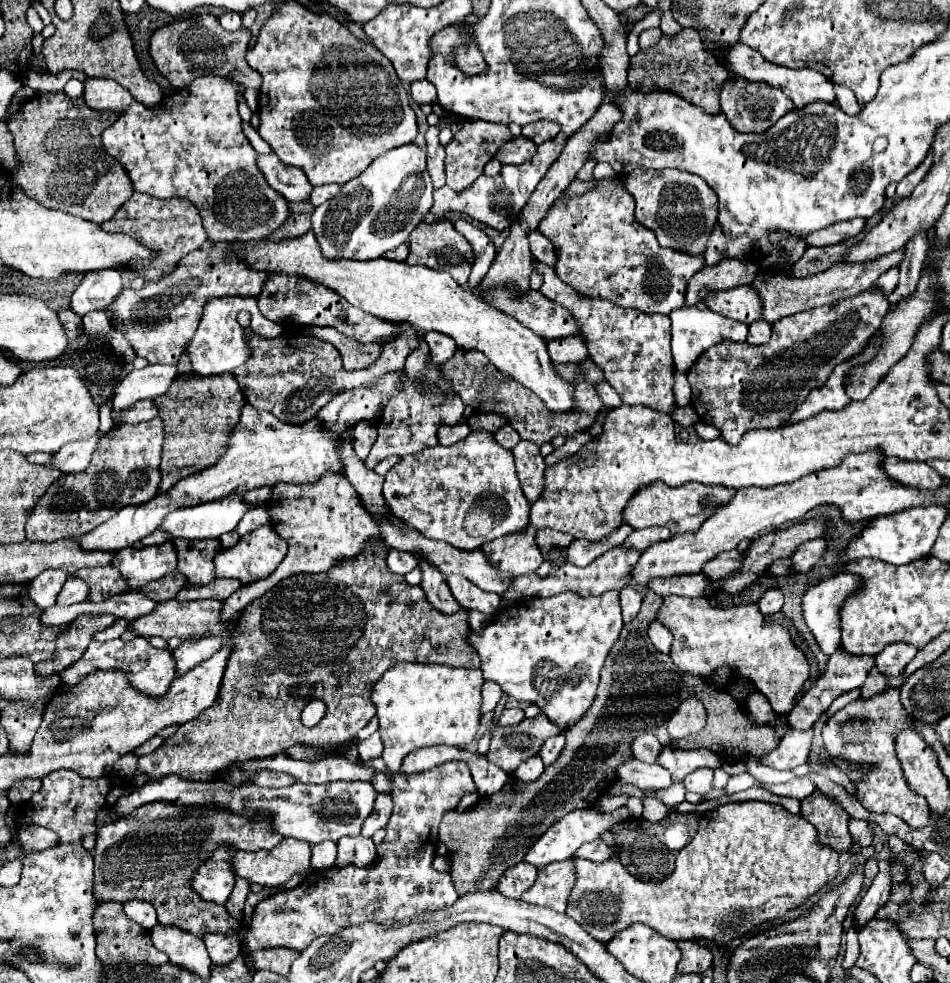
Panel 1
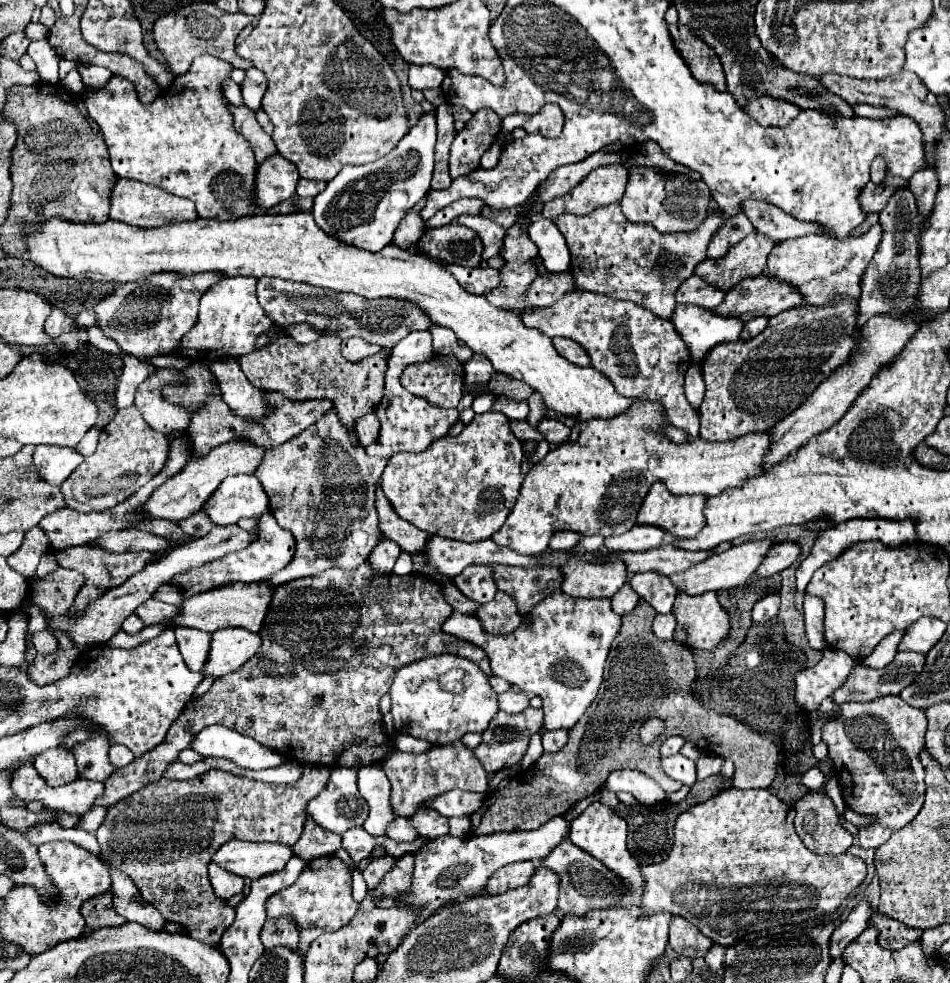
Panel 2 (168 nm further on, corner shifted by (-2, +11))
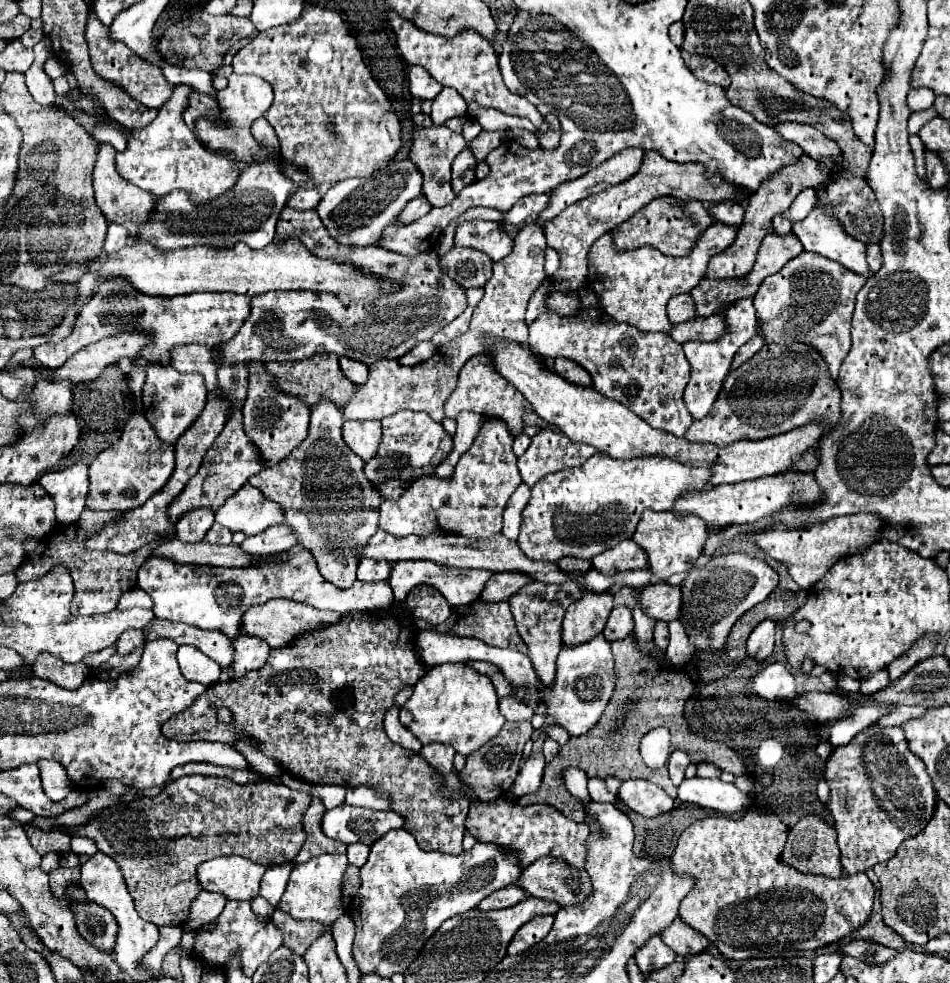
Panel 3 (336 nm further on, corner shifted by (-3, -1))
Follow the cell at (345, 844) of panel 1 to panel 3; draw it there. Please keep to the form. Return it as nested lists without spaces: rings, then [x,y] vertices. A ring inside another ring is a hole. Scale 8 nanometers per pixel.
[[[354,843],[354,845],[348,845],[348,861],[350,865],[354,867],[362,867],[368,859],[368,845],[364,843]]]

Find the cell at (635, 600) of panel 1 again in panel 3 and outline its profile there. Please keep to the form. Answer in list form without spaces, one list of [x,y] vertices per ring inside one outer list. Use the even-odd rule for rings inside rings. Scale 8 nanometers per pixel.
[[[616,605],[608,617],[608,623],[604,627],[604,637],[608,641],[616,641],[616,639],[624,639],[634,627],[634,619],[628,607],[624,605]]]

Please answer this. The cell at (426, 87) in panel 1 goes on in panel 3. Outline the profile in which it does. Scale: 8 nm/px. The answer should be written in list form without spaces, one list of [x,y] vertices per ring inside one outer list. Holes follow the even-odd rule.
[[[410,67],[410,93],[414,97],[420,97],[420,99],[434,99],[440,91],[442,91],[442,85],[432,79],[432,75],[424,69],[424,67]]]

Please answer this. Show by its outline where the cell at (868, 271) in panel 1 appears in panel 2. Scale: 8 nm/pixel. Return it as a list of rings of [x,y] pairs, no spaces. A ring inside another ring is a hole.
[[[767,275],[755,279],[743,279],[737,287],[727,291],[723,303],[713,309],[719,317],[737,317],[747,323],[753,317],[775,317],[781,311],[797,307],[803,303],[803,297],[785,287],[787,283],[775,283]]]

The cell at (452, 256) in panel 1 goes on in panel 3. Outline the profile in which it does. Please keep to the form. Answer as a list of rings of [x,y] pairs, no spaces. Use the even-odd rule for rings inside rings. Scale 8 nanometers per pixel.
[[[452,247],[440,257],[440,267],[464,289],[484,287],[492,275],[492,259],[482,251],[468,247]]]

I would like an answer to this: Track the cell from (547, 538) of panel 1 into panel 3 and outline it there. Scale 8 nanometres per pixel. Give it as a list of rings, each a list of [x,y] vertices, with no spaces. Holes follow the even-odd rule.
[[[562,559],[558,563],[560,569],[564,571],[584,571],[584,569],[590,569],[590,561],[584,561],[584,559]]]

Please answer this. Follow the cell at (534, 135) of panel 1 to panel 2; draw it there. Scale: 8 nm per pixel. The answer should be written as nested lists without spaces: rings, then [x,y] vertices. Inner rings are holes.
[[[547,103],[541,107],[537,115],[509,115],[501,123],[499,135],[509,135],[515,127],[523,127],[527,133],[543,135],[543,137],[559,137],[563,127],[563,115],[559,105]]]

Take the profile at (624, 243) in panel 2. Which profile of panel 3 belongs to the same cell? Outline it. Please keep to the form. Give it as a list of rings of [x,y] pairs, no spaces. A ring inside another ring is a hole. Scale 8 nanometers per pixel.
[[[714,221],[700,239],[696,241],[696,247],[680,259],[672,259],[656,251],[654,247],[638,247],[636,251],[616,251],[612,233],[602,235],[588,253],[588,281],[586,287],[598,297],[600,307],[614,319],[624,321],[640,331],[672,331],[672,321],[668,319],[666,305],[672,295],[690,293],[700,279],[706,275],[708,259],[720,251],[724,251],[728,245],[734,243],[736,227],[728,227],[720,221]]]

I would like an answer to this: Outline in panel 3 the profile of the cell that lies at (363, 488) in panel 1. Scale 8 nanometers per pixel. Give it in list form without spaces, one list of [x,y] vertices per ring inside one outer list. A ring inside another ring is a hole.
[[[314,355],[312,359],[302,359],[296,363],[280,363],[280,361],[268,361],[264,363],[264,367],[268,367],[268,375],[276,375],[276,387],[280,387],[280,391],[288,393],[288,395],[296,395],[298,399],[304,399],[304,403],[308,403],[308,407],[314,407],[316,403],[320,403],[320,399],[332,399],[332,403],[336,403],[336,407],[344,407],[344,403],[348,401],[348,397],[352,397],[352,391],[356,391],[358,385],[348,383],[348,377],[340,371],[338,365],[338,357],[336,355]]]

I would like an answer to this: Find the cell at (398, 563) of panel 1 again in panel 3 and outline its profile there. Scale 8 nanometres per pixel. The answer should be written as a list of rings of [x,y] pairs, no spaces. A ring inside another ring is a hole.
[[[360,559],[356,573],[358,573],[360,581],[368,581],[368,583],[388,581],[390,573],[392,573],[392,563],[378,561],[378,559]]]

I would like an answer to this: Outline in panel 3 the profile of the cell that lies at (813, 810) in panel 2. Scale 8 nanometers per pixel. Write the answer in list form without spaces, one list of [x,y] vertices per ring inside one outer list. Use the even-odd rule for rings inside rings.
[[[804,815],[790,829],[782,859],[784,859],[784,863],[792,865],[794,869],[798,869],[802,873],[826,875],[826,877],[840,877],[842,875],[840,853],[838,853],[838,845],[836,845],[836,829],[832,825],[828,825],[824,819],[820,819],[818,815]]]

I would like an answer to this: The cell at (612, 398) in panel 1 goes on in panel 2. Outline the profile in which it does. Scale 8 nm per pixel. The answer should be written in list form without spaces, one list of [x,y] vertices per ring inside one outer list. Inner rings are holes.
[[[553,339],[553,345],[557,349],[557,353],[561,357],[565,357],[567,361],[579,365],[579,367],[589,367],[591,361],[587,359],[587,353],[583,351],[583,347],[579,347],[577,343],[571,343],[571,339]]]

